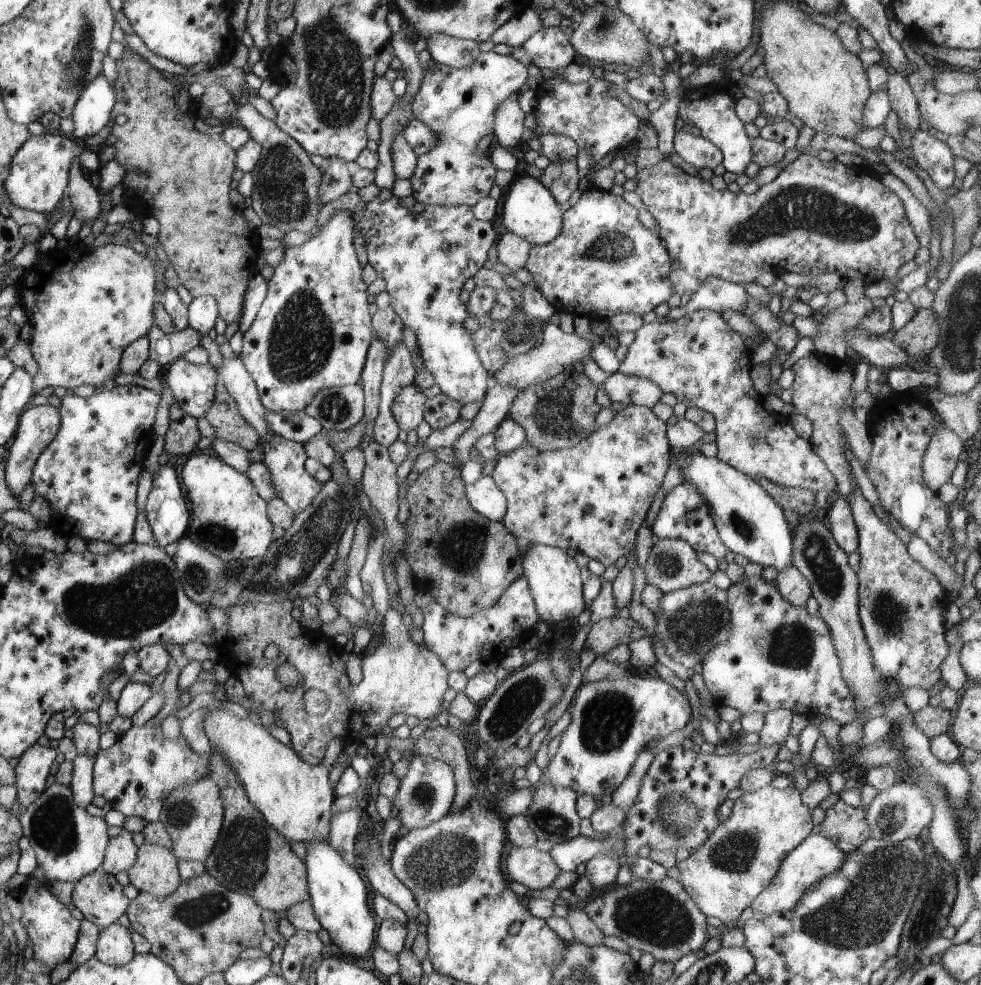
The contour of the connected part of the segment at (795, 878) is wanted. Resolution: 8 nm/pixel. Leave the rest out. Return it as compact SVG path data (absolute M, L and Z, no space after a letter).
M810 833L792 852L784 857L771 883L752 901L753 912L769 915L792 910L800 897L815 882L834 873L844 864L846 855L836 846L835 842L832 842L832 839L824 838L824 835L820 833Z

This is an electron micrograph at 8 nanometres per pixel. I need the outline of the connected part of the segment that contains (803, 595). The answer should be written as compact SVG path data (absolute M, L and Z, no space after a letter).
M794 565L777 571L777 577L774 582L778 592L790 604L806 606L806 601L811 596L811 588L808 580L801 575L801 572Z

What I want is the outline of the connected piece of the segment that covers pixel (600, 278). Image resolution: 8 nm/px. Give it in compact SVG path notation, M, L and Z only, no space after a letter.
M590 187L581 194L581 197L576 203L564 211L560 234L557 234L556 238L551 240L548 244L532 246L528 260L525 264L525 269L532 274L536 281L537 288L556 310L569 312L570 314L574 314L575 317L586 316L590 321L606 322L611 315L618 313L634 313L642 317L646 313L654 311L654 308L659 304L662 304L662 302L667 302L669 300L673 293L673 284L671 283L669 275L671 269L671 256L667 251L664 241L658 234L650 231L640 223L638 211L639 210L635 207L624 201L620 195L614 195L611 191L604 192L604 190Z

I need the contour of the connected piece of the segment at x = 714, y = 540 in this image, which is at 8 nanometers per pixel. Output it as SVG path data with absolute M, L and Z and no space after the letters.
M682 481L666 494L651 529L653 534L659 538L682 539L690 544L696 552L712 554L718 562L724 559L728 552L716 530L708 503L701 498L701 494L698 494L696 488L688 481Z

